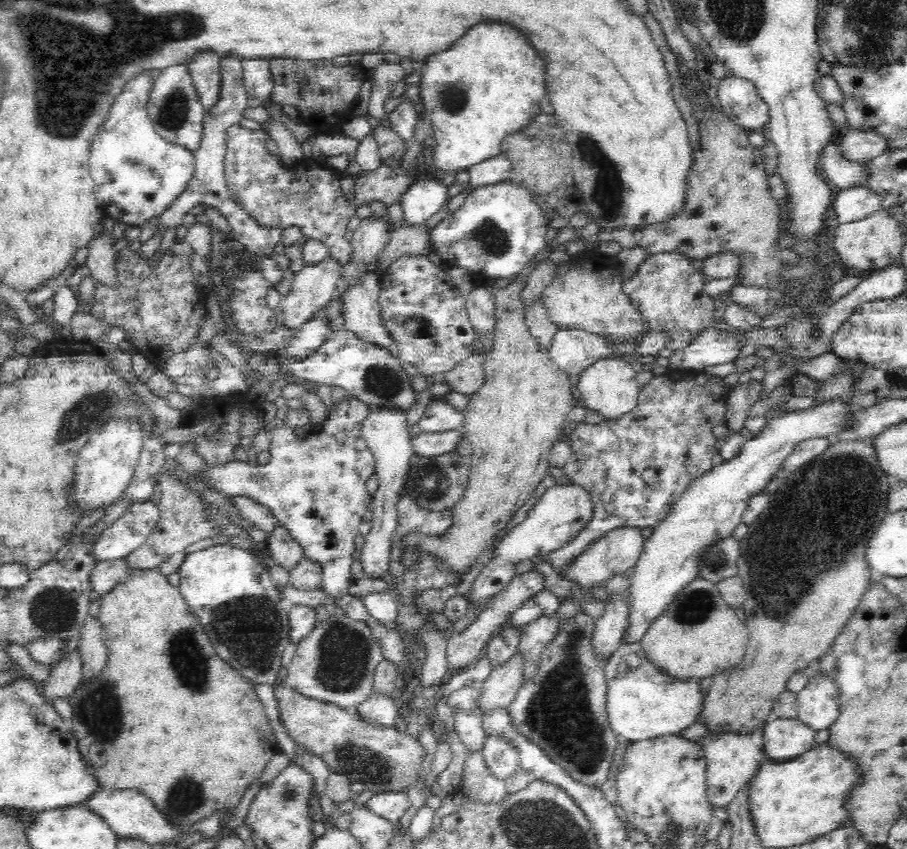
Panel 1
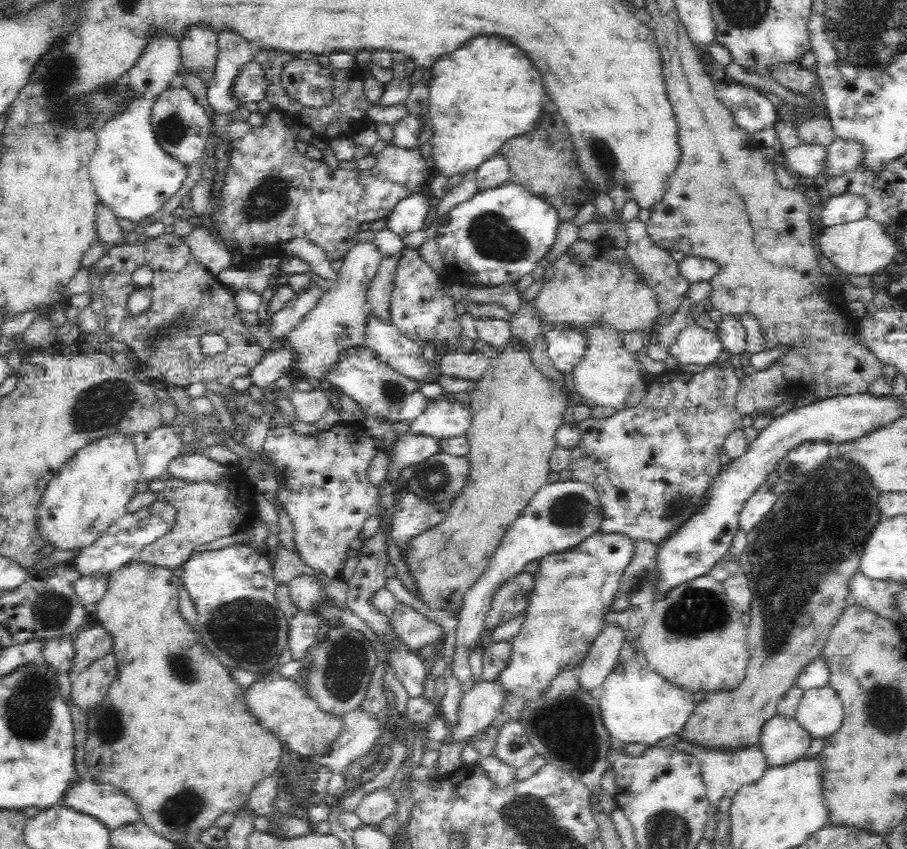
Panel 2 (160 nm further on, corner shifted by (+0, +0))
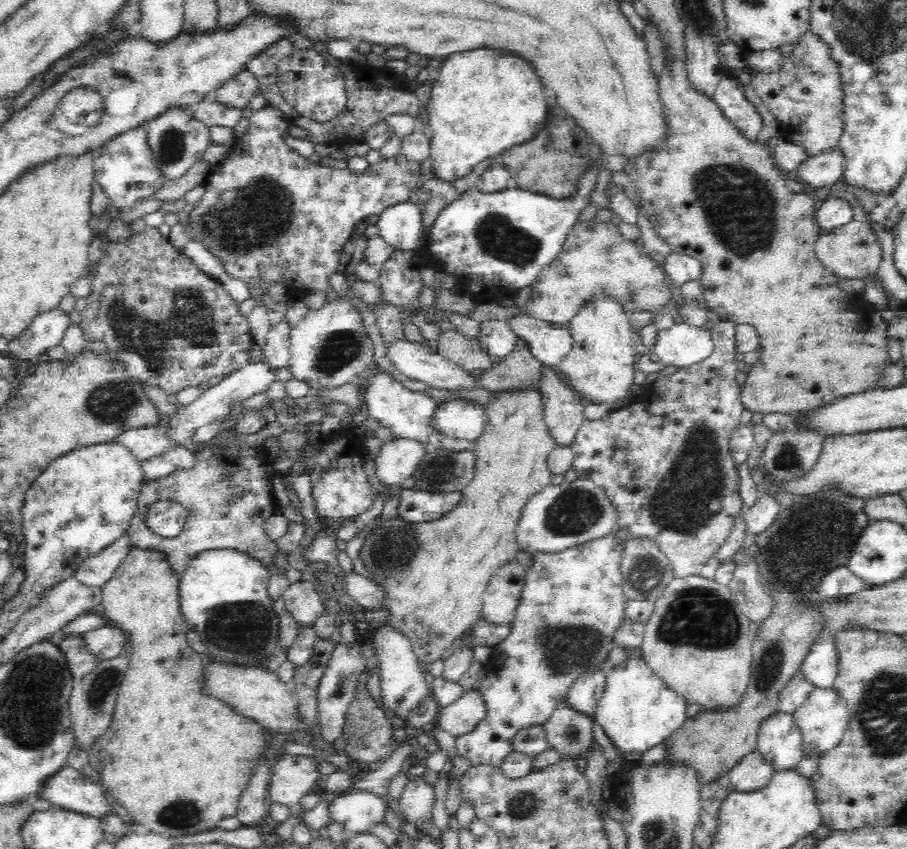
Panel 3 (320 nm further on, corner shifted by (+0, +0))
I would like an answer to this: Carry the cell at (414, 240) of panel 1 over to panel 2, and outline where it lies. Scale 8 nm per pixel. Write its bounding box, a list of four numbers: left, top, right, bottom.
[367,248,404,322]

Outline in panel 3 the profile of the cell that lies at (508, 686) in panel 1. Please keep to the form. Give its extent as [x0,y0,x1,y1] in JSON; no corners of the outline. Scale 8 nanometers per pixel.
[437,689,487,737]

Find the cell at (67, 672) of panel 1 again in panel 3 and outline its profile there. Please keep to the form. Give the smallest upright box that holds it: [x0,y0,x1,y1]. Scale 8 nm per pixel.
[80,624,126,661]

